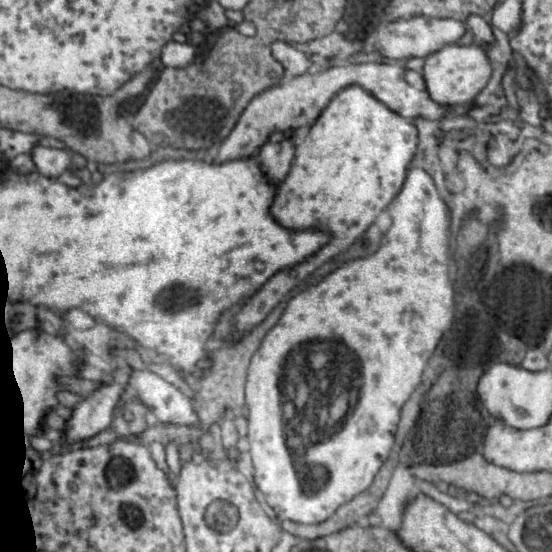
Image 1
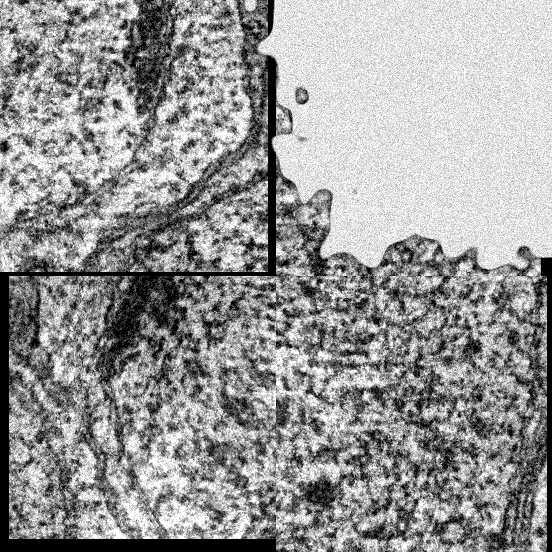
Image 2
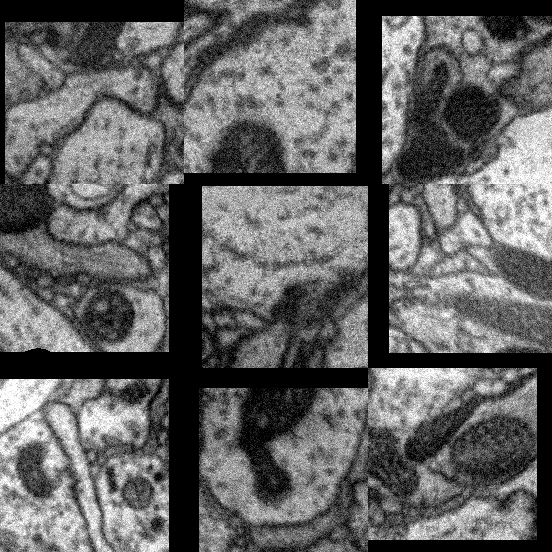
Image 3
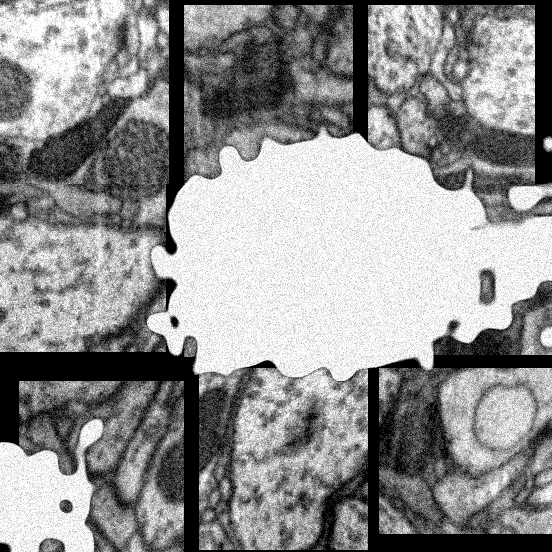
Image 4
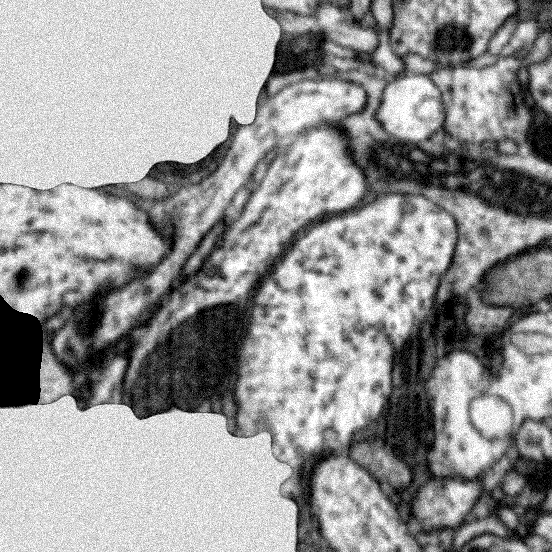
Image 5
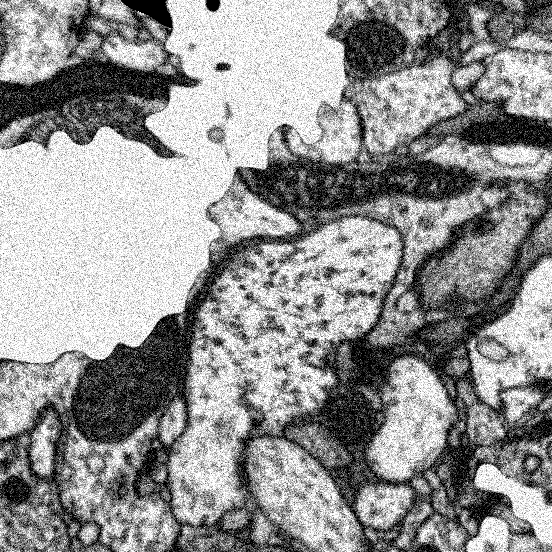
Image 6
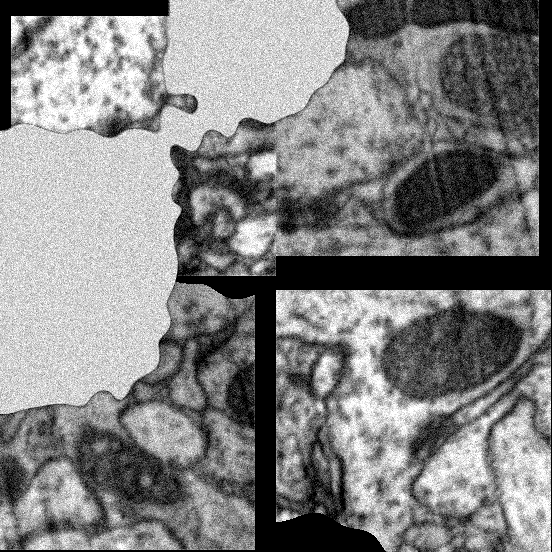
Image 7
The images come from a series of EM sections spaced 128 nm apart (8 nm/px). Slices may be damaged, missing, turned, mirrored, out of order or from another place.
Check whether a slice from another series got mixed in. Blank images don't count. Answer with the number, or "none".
2

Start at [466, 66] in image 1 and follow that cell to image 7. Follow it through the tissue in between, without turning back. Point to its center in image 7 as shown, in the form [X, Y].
[165, 432]

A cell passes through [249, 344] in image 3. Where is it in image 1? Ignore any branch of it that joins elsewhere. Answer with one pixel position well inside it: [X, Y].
[93, 417]

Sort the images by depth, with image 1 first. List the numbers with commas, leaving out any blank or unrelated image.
1, 3, 4, 5, 6, 7

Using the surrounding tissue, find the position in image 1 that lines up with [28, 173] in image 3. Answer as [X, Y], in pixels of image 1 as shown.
[259, 175]

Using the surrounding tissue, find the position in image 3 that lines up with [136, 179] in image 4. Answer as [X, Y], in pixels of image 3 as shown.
[487, 462]

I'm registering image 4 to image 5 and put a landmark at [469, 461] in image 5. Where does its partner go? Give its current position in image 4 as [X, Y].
[474, 468]

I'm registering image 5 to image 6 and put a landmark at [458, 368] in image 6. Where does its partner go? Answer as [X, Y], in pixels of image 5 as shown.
[496, 359]

